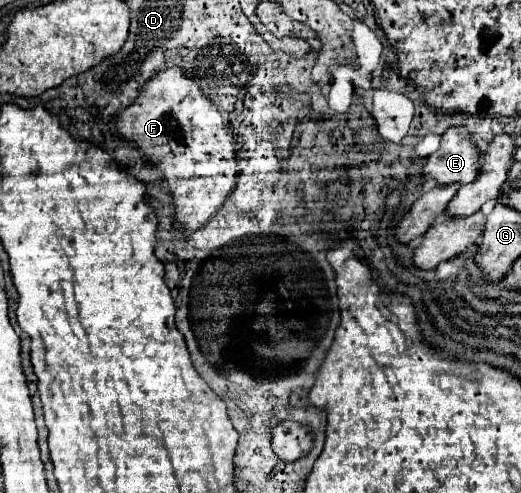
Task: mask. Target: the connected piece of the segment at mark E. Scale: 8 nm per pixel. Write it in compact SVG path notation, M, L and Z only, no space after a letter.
M463 126L449 128L441 136L441 146L431 154L421 170L423 180L435 180L437 186L469 184L477 176L479 152Z

